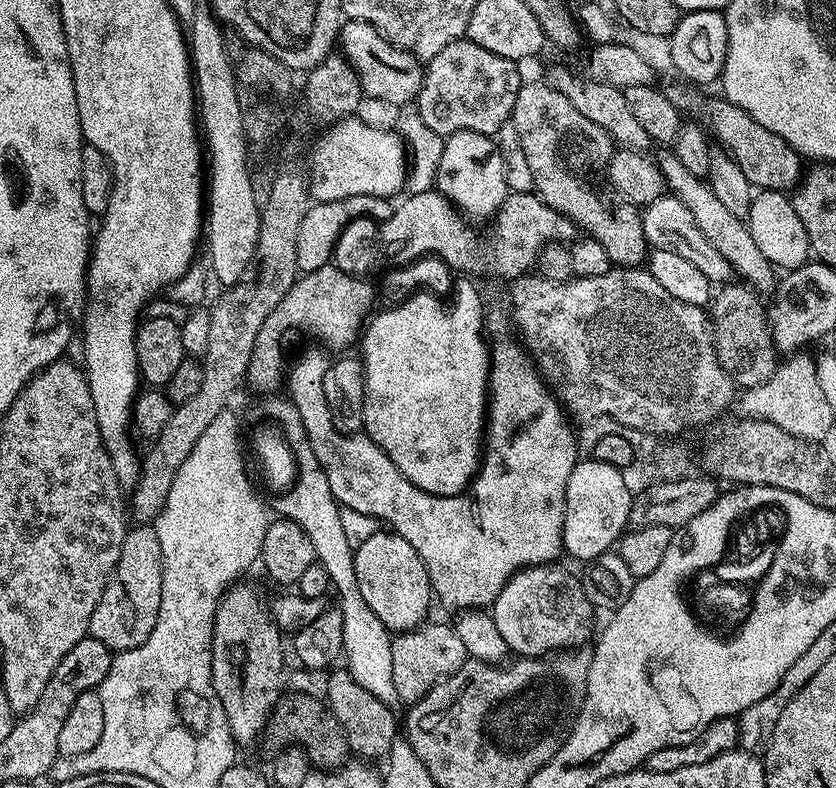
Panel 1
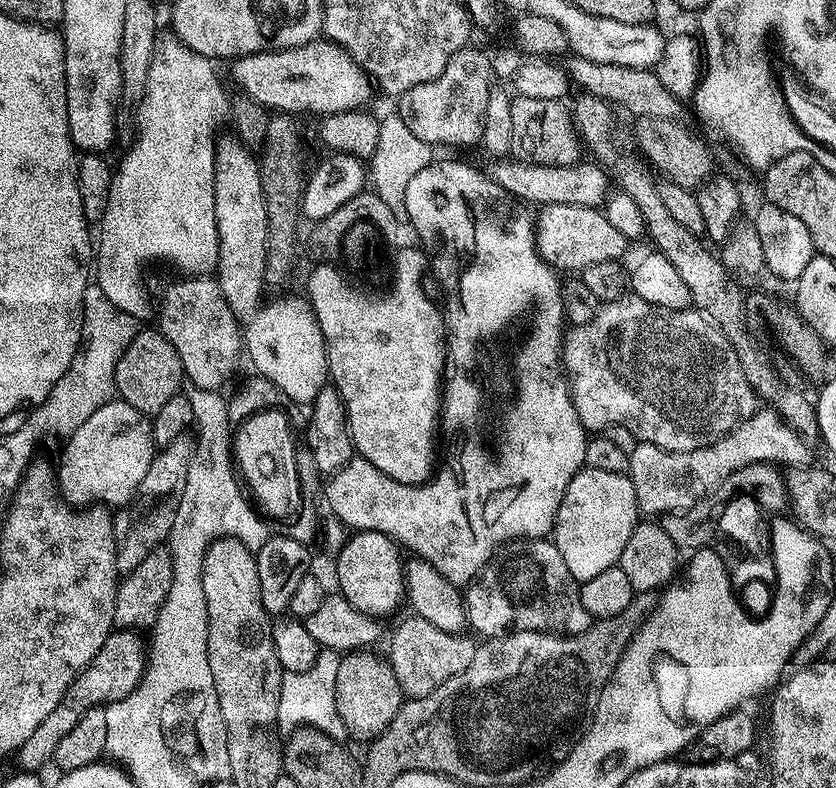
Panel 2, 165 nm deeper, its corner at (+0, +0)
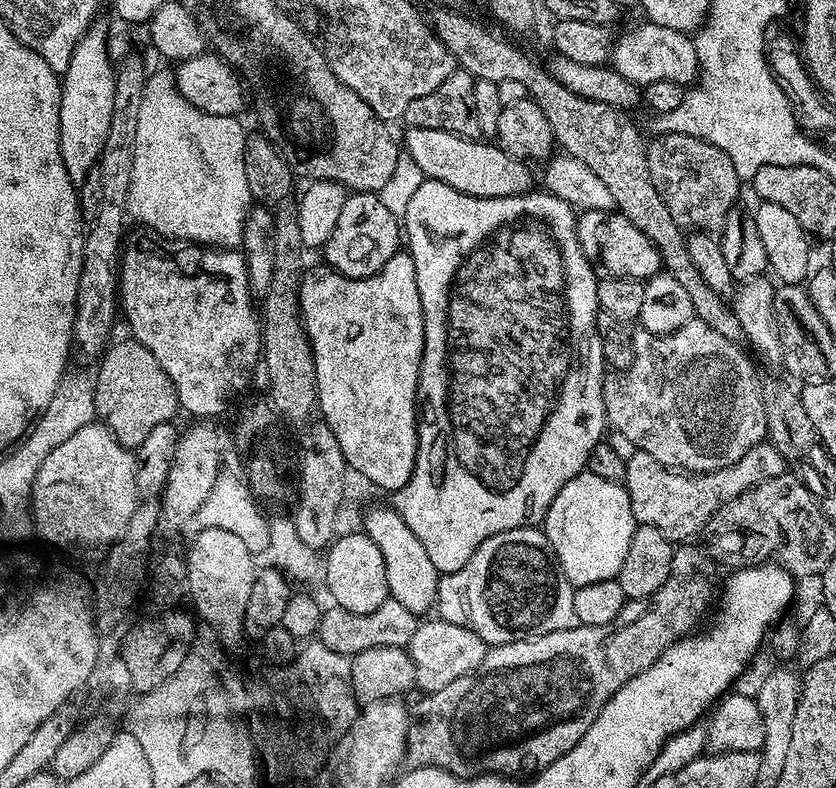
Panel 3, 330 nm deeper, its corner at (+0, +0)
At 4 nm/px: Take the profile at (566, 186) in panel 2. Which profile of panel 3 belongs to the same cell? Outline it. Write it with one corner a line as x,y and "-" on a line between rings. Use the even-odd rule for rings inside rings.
408,128
405,133
407,155
417,163
427,179
446,182
467,196
523,196
533,191
532,172
528,169
531,167
495,143
450,134
446,130

